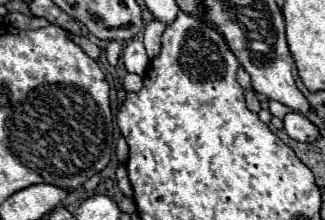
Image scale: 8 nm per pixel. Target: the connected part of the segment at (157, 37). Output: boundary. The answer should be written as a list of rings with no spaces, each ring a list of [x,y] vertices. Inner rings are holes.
[[[153,20],[151,24],[145,26],[145,34],[143,34],[145,36],[145,50],[147,50],[147,56],[151,60],[161,50],[161,34],[163,34],[163,30],[165,30],[165,24],[163,22],[157,22],[157,20]]]

